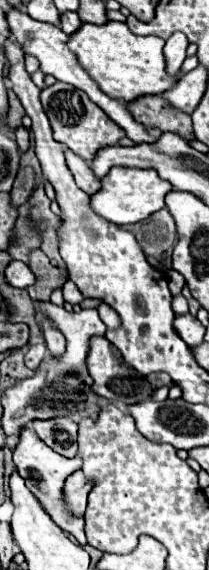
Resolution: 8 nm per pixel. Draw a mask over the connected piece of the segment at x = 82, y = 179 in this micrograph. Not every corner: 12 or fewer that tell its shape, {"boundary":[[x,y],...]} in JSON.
{"boundary":[[64,149],[68,169],[88,195],[100,189],[100,179],[76,153]]}

